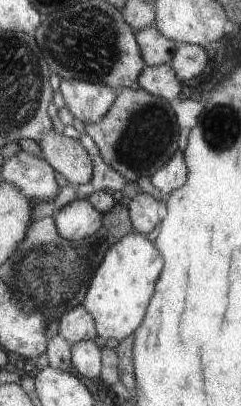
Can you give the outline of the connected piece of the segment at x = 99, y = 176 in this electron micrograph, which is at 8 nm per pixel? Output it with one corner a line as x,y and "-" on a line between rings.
66,124
62,132
67,137
81,141
83,147
89,151
89,157
93,160
93,177
90,181
93,191
121,191
127,185
128,179
105,161
97,142
86,131
77,132
73,125

